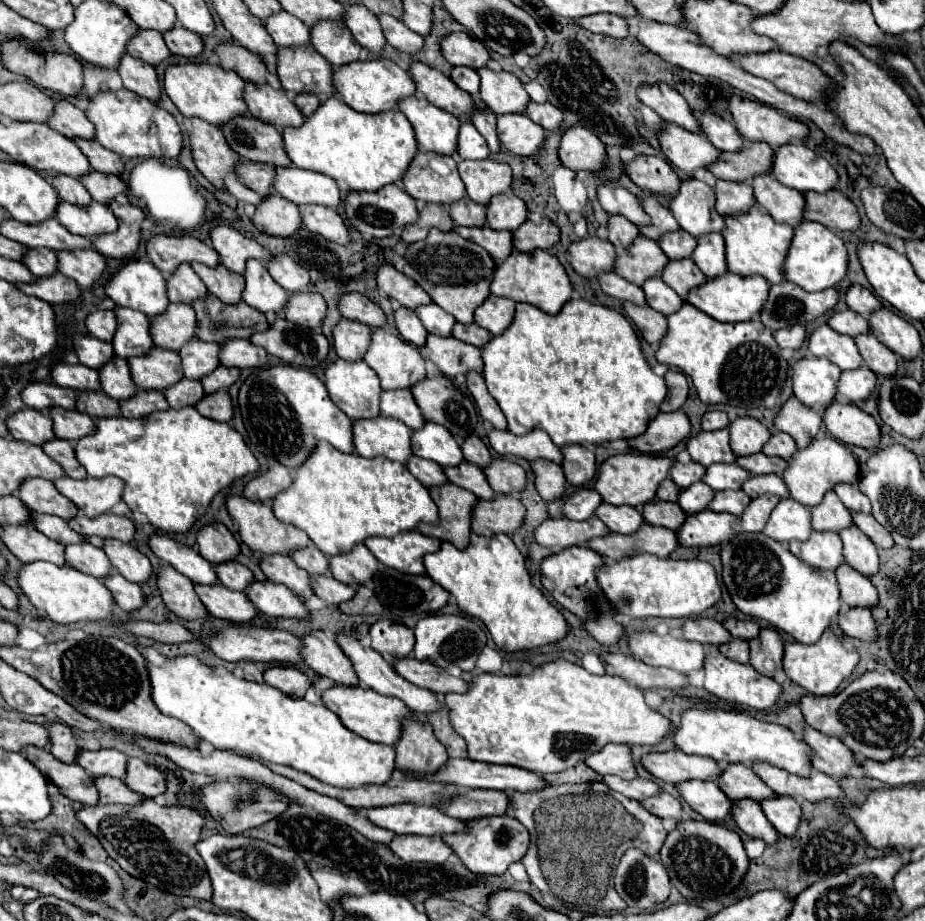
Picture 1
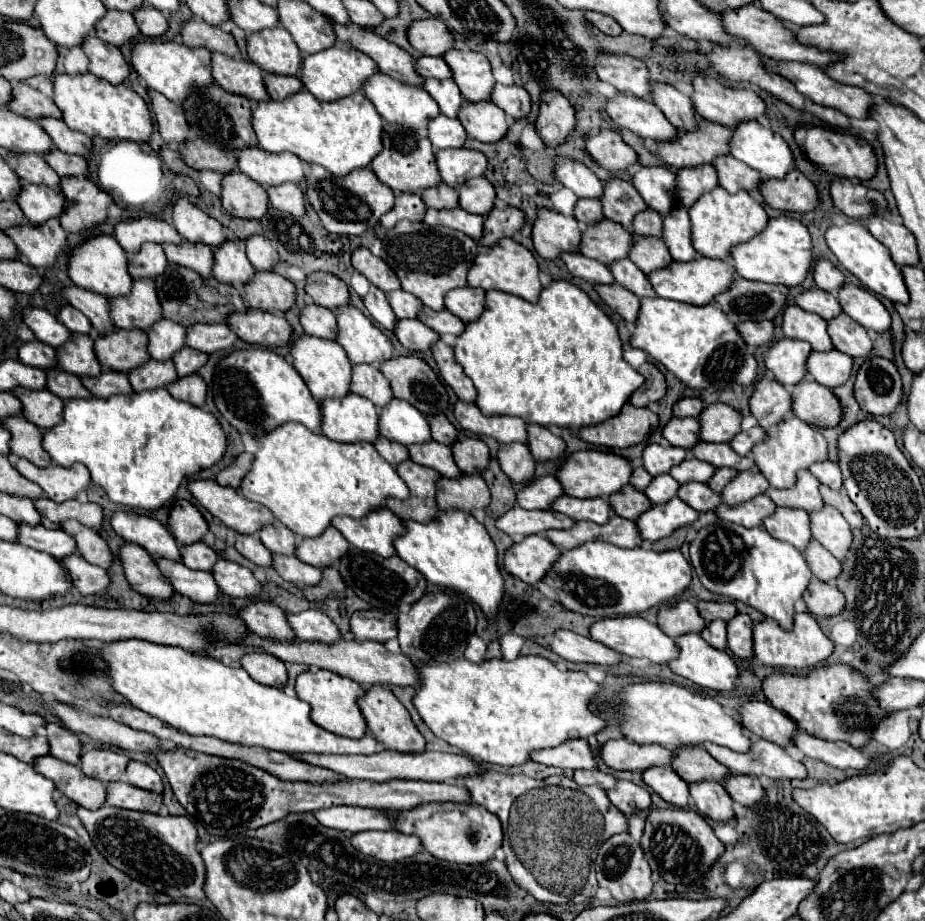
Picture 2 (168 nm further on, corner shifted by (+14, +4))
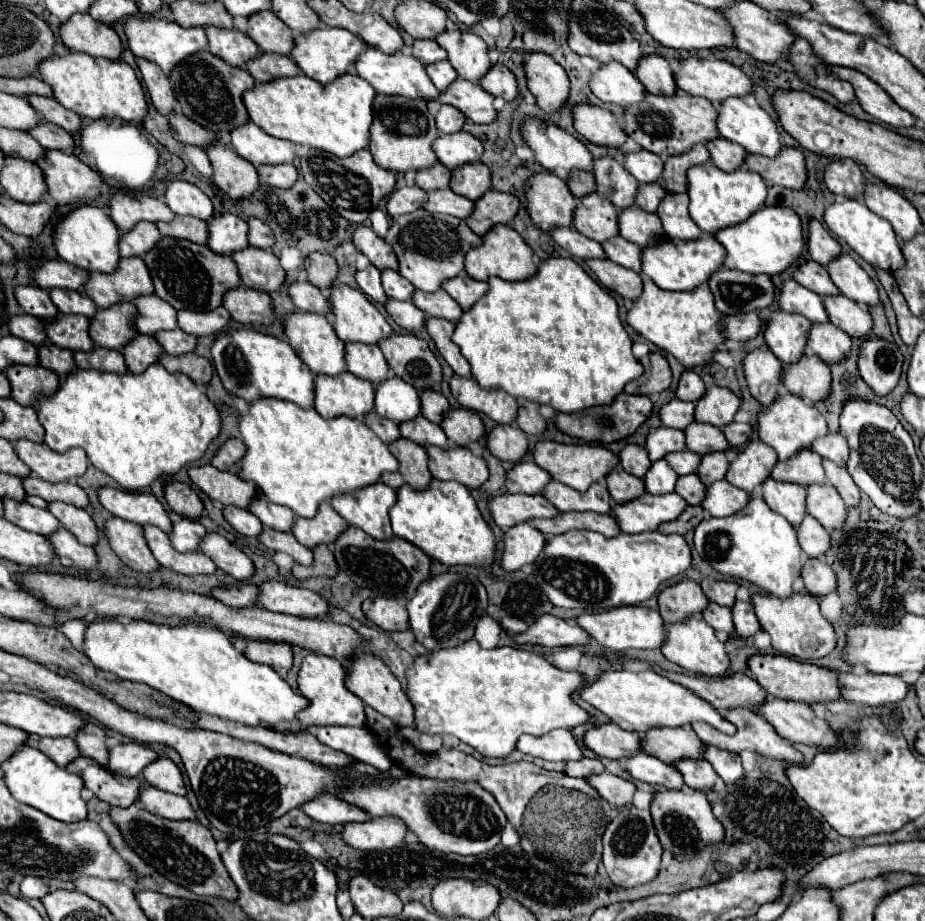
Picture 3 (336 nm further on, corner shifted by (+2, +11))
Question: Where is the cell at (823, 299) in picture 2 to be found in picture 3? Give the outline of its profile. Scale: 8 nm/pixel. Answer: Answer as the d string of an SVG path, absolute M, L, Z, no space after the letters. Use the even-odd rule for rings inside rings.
M815 261L801 263L795 269L795 281L801 283L803 287L807 287L809 291L817 293L817 295L831 295L831 297L841 295L841 291L833 285L827 269L821 267L821 265L817 265Z

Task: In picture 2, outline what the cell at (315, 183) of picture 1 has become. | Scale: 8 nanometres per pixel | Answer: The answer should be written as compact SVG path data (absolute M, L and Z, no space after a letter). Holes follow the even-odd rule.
M241 148L237 156L237 168L263 188L283 182L297 184L305 178L301 160L289 152L271 154L261 148Z

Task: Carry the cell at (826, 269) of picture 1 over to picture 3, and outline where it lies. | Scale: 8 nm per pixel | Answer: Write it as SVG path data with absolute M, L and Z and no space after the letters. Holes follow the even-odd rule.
M763 207L745 225L733 229L721 229L715 237L725 249L725 269L739 269L747 273L781 275L785 269L795 267L805 251L805 235L799 215L789 207Z

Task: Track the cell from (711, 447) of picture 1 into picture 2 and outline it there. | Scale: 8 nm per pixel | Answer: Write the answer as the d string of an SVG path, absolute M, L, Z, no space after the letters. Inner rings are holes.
M671 418L663 430L661 430L663 438L671 444L671 446L679 446L679 448L693 448L699 442L699 424L697 418Z

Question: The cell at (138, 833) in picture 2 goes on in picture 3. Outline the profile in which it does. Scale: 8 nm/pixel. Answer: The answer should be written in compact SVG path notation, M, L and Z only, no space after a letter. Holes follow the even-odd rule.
M137 805L131 807L111 807L109 809L111 821L119 827L125 843L157 873L167 877L169 881L183 885L191 889L197 895L213 895L223 897L229 901L237 899L237 887L233 885L227 869L223 867L223 861L219 857L219 851L215 847L213 833L209 827L193 821L171 821L157 817Z

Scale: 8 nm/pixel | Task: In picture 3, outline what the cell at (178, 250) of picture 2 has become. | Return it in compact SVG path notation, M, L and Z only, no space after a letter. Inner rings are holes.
M175 217L175 221L171 221L171 223L157 225L157 229L167 237L187 239L197 245L207 245L207 239L209 239L207 223L197 221L195 217Z

